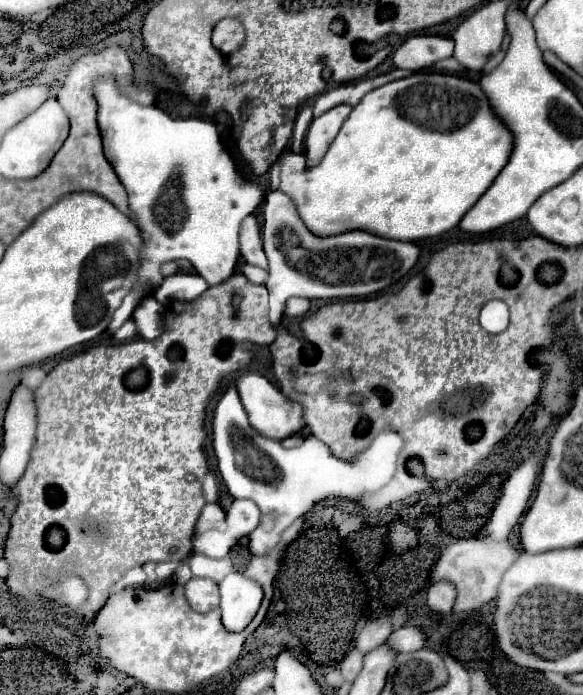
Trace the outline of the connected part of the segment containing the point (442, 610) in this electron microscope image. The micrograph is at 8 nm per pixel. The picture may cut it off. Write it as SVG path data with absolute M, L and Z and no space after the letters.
M436 583L436 587L428 589L428 607L438 615L448 615L452 611L452 603L456 599L456 589L452 583Z

